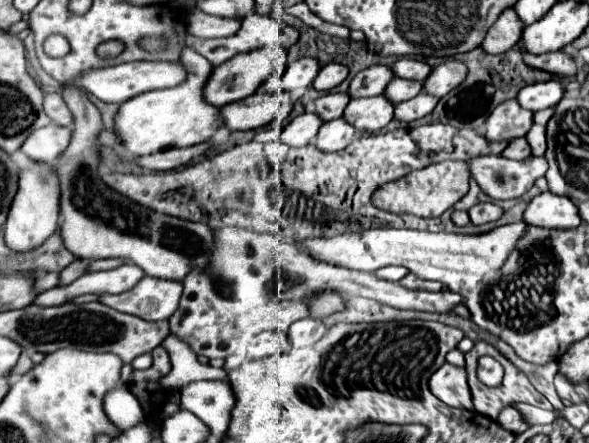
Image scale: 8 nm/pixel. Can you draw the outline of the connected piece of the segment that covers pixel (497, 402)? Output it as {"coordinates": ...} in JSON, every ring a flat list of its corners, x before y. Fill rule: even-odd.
{"coordinates":[[476,342,474,348,466,354,466,374,468,374,468,386,470,386,470,392,472,392,472,400,474,400,474,410,480,412,482,416,492,418,492,420,496,420,500,410,510,406,512,402,526,402,526,404,532,404,532,406,538,406,538,408,548,408,550,406,550,402,546,402,546,398,540,396,540,392,536,392,536,388,532,388,532,384,528,384,528,378,512,362,508,362,494,346,490,346,486,342],[484,354,496,358,504,366,504,380,496,388,488,388,488,386,480,384,480,380,476,380,476,360]]}

